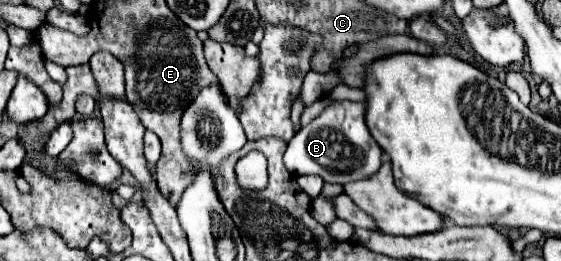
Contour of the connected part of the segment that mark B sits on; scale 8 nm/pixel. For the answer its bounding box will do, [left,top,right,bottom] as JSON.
[284,102,382,184]

